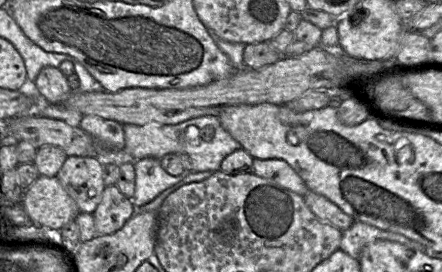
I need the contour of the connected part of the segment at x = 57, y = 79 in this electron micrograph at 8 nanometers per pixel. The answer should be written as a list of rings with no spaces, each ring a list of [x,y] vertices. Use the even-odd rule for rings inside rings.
[[[59,67],[42,68],[34,83],[38,90],[38,98],[35,102],[62,103],[72,92],[67,76]]]

